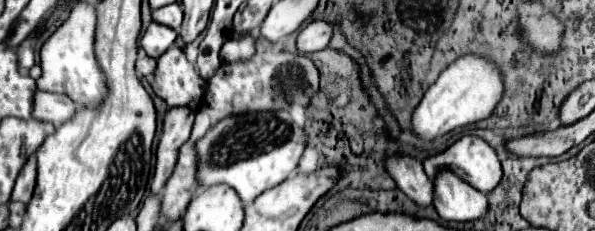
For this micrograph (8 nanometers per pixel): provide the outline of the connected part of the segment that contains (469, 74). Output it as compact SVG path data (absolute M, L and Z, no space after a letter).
M466 55L454 61L446 71L442 71L440 77L424 93L420 105L414 109L410 131L422 141L434 141L450 133L452 129L486 119L494 111L500 97L502 97L502 79L496 67L492 67L492 63L488 63L486 59Z

